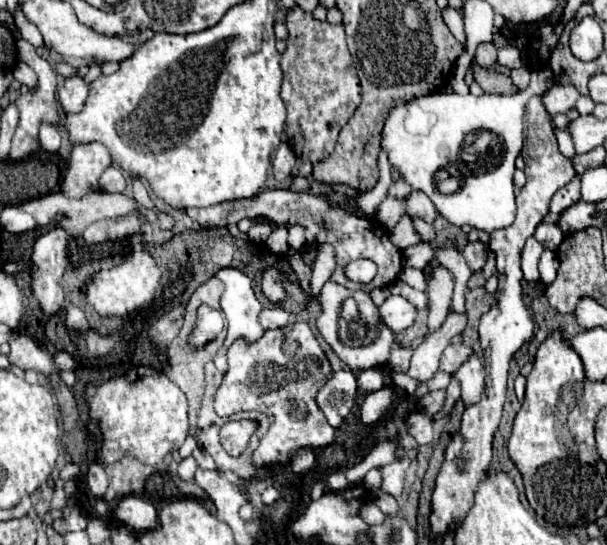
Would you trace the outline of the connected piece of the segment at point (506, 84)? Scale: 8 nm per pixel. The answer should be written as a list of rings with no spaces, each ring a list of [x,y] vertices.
[[[472,64],[472,74],[474,74],[474,80],[486,90],[486,92],[492,92],[492,94],[516,94],[516,88],[512,84],[512,80],[500,72],[492,72],[488,68],[482,68],[478,64]]]

